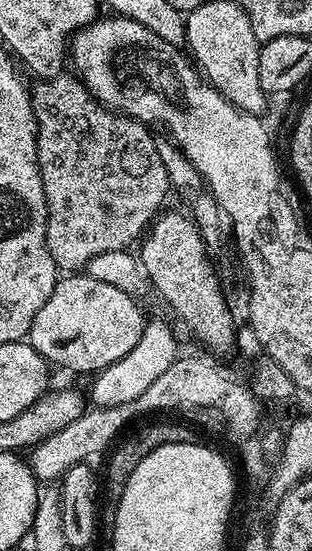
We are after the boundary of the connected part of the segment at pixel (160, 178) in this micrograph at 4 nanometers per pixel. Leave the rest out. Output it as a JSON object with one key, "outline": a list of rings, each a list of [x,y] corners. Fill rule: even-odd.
{"outline":[[[63,73],[53,79],[35,82],[30,100],[38,122],[38,164],[44,181],[44,197],[48,201],[48,253],[59,272],[78,273],[89,259],[100,253],[127,250],[130,242],[150,227],[166,194],[171,194],[168,173],[164,173],[164,161],[160,161],[160,153],[156,153],[151,128],[102,106],[73,74]]]}

